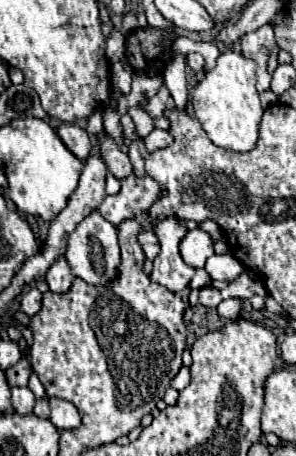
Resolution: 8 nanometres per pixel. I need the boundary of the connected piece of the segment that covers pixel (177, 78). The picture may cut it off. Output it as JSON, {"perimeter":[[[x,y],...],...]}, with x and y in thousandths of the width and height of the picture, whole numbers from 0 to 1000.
{"perimeter":[[[588,118],[581,136],[561,145],[554,154],[554,184],[574,197],[595,237],[608,246],[628,241],[635,228],[635,197],[628,197],[628,167],[622,167],[622,149],[628,149],[628,132],[615,118]]]}

